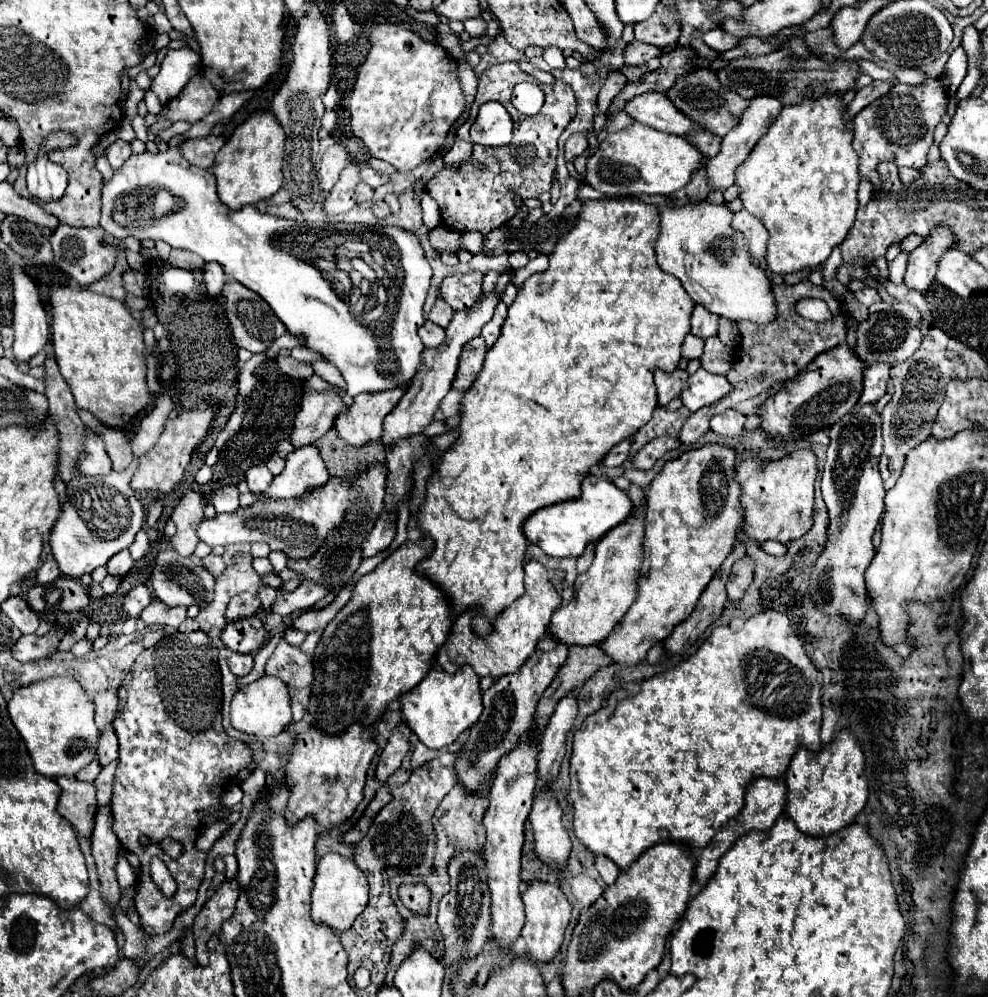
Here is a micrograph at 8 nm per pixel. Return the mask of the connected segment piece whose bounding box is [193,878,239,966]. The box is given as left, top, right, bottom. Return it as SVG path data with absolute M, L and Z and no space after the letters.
M225 880L215 894L207 900L207 904L201 908L201 912L197 914L195 922L193 922L193 934L195 934L195 958L197 964L205 964L207 962L207 940L217 934L221 930L221 924L233 916L235 912L235 902L239 896L239 882L233 880Z

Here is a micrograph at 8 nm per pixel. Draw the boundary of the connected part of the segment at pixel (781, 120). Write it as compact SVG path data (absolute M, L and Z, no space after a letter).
M835 94L835 96L819 96L819 98L803 98L799 104L793 104L793 106L785 106L781 110L781 114L775 118L775 122L769 126L769 130L761 136L761 140L753 146L749 158L737 168L735 176L737 176L737 186L741 188L741 200L743 200L743 206L747 212L751 212L753 216L757 216L765 228L769 230L769 244L767 244L767 268L771 272L777 272L777 274L789 274L789 272L797 272L797 270L803 270L803 268L817 268L819 264L823 264L833 246L841 244L845 238L847 238L847 232L849 228L853 226L853 220L855 220L855 212L857 212L857 188L859 188L859 158L857 158L857 152L853 150L853 120L845 120L845 112L847 112L847 106L843 102L843 96L841 94Z

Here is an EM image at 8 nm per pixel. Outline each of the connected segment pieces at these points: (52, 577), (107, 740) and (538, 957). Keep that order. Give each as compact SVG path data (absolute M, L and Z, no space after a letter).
M49 556L49 558L45 560L45 564L37 570L37 582L39 582L41 586L47 586L47 584L55 582L59 576L61 576L61 574L59 574L59 566L57 566L57 562L55 562L53 556Z
M105 728L105 732L101 732L97 756L99 756L101 766L107 766L117 760L117 736L115 736L113 728Z
M539 880L529 882L527 890L523 892L523 904L525 904L525 926L521 930L521 936L527 942L527 956L535 962L549 962L561 948L563 934L569 924L573 908L559 884L539 882Z

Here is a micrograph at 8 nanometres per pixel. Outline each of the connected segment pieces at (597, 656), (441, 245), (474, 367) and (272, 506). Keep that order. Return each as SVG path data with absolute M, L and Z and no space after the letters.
M591 644L591 646L585 646L585 648L571 646L565 664L559 668L557 676L553 678L553 682L545 690L545 696L541 696L541 702L537 704L535 730L539 730L539 732L545 730L559 698L563 698L569 690L577 690L579 686L583 686L583 682L595 670L599 670L601 666L607 666L611 662L613 662L611 656L601 652L599 644Z
M437 226L437 228L433 228L429 232L431 246L437 248L437 250L441 250L441 252L449 252L449 250L451 252L457 252L457 250L461 250L459 238L461 238L459 232L453 232L453 230L445 228L445 226Z
M481 336L469 340L469 344L463 346L461 356L459 356L459 368L453 380L453 390L465 392L469 386L475 382L479 370L483 368L483 358L485 358L485 340Z
M377 464L375 468L367 470L363 478L355 478L353 482L343 482L339 478L331 478L325 488L319 488L311 494L291 500L271 500L271 502L257 502L247 508L239 508L233 514L217 514L215 518L203 518L195 534L209 546L229 546L241 542L267 542L271 550L283 550L291 558L307 558L319 548L329 534L331 528L341 524L343 514L353 498L361 498L363 502L371 504L371 520L363 522L363 528L369 532L377 514L383 510L383 496L385 496L385 476L387 466Z

